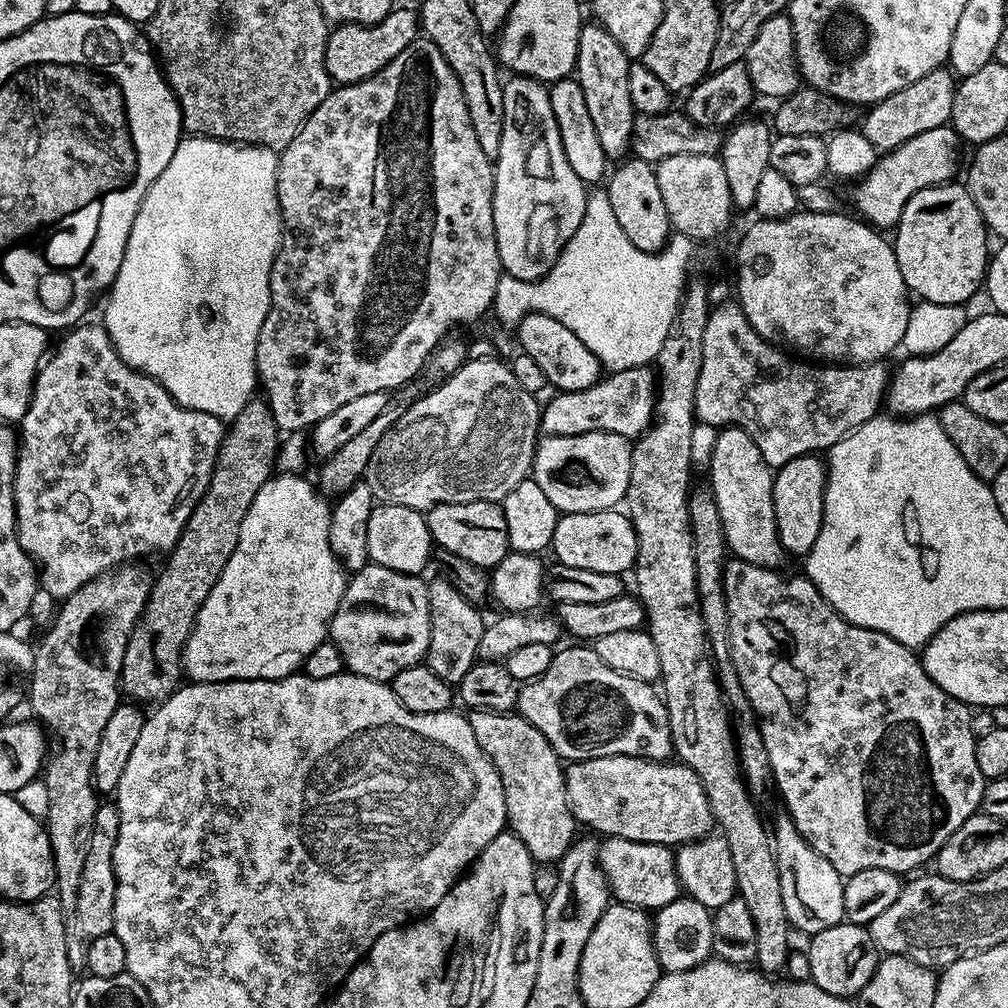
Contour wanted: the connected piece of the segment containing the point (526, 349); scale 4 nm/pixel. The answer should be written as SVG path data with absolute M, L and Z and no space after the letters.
M531 312L523 316L520 323L515 325L516 340L520 343L519 351L523 355L534 358L542 370L545 381L553 384L553 389L561 392L586 390L602 379L602 365L599 358L574 334L574 330L566 330L558 318L550 318L545 312Z

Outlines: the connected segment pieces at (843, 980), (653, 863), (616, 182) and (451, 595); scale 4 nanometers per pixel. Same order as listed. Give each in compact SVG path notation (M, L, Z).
M835 924L830 926L830 930L811 933L809 940L812 941L806 945L806 951L810 962L811 980L822 986L826 994L835 996L855 998L862 986L870 982L882 955L872 940L871 931L862 924Z
M617 836L607 837L603 843L598 848L600 868L608 879L611 895L619 903L655 910L681 899L682 889L676 873L676 853L669 845L634 842Z
M624 158L617 164L620 165L617 168L615 165L607 177L606 191L610 198L610 206L614 206L614 218L618 218L618 226L622 226L626 238L630 238L630 242L634 242L638 250L662 251L673 226L670 214L666 214L662 190L658 190L655 167L639 158Z
M442 578L429 579L428 585L428 605L430 606L430 646L426 663L442 682L458 686L462 678L466 678L466 670L477 663L478 642L482 642L484 633L485 617L480 617L481 609L477 605L470 603L450 582Z

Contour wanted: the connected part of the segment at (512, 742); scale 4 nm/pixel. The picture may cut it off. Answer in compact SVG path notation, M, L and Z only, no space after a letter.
M473 712L467 713L470 726L474 730L474 738L478 738L478 746L490 758L490 762L498 770L498 778L502 782L506 814L508 815L507 827L518 838L522 838L522 846L530 850L533 861L540 866L555 865L566 854L566 850L577 839L578 821L572 815L566 794L564 781L565 765L559 754L546 742L542 730L538 730L526 718L519 714L505 714L503 712Z

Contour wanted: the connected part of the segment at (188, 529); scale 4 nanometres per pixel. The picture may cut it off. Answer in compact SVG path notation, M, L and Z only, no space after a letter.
M267 399L249 400L248 405L231 420L230 427L225 431L208 489L202 494L198 506L194 506L178 542L172 551L167 553L165 560L168 561L165 562L164 569L153 579L146 606L130 634L130 642L126 646L126 658L122 662L120 671L122 692L129 701L163 702L181 683L184 643L188 641L188 635L192 632L192 624L196 621L202 602L206 602L214 582L218 582L226 562L230 562L230 554L234 554L234 546L238 546L238 530L242 530L242 518L246 518L246 510L250 510L250 502L254 502L254 494L258 494L258 490L262 490L264 483L271 480L277 471L277 449L281 441L282 433L274 422Z

